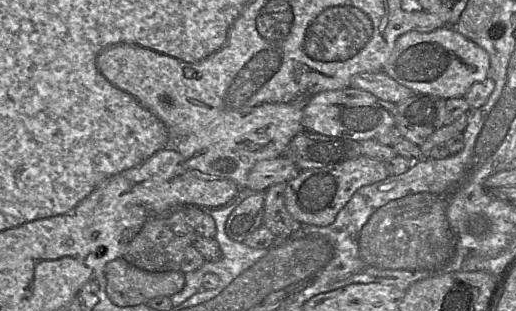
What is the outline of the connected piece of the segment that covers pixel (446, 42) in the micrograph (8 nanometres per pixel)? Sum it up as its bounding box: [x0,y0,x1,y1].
[382,26,489,99]

